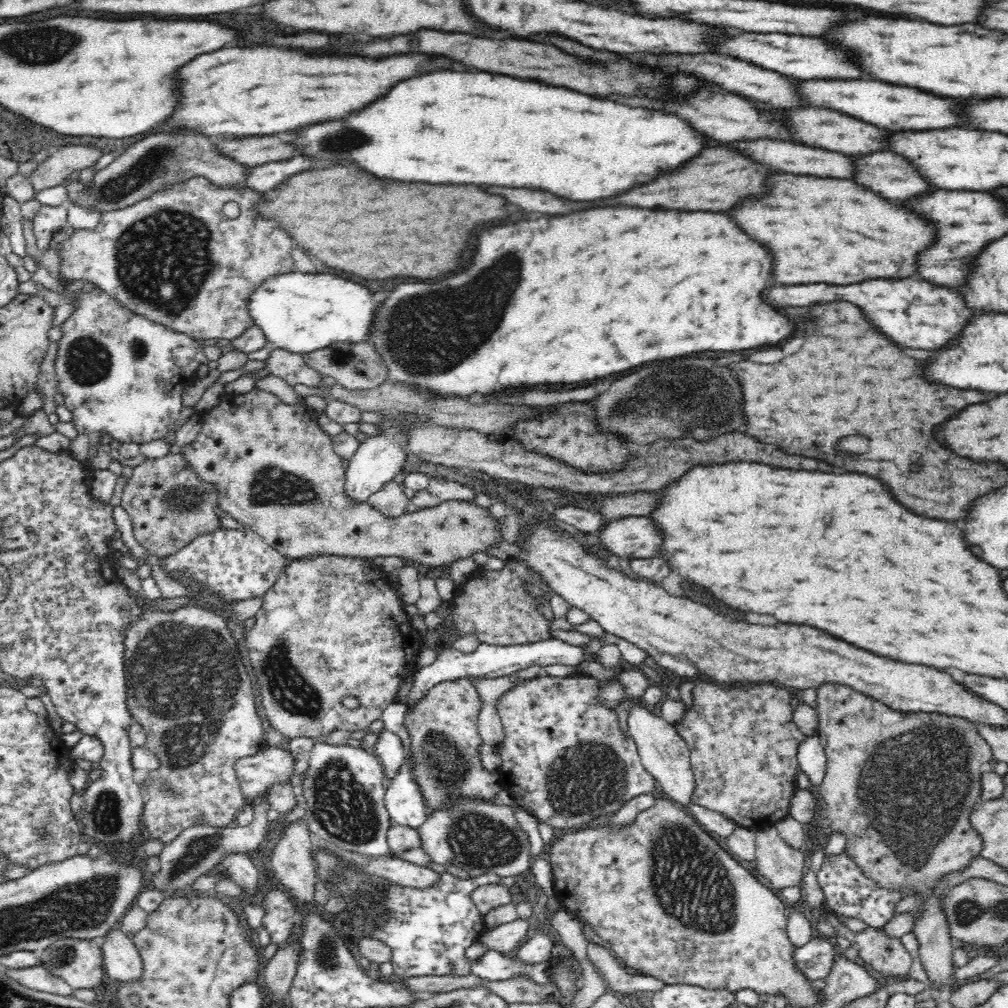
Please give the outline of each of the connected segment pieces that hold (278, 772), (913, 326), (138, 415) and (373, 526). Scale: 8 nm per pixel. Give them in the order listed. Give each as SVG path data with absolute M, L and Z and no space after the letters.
M266 744L258 754L238 762L236 772L244 798L252 803L269 788L290 783L296 772L296 757L285 747Z
M868 278L856 284L846 286L830 286L824 282L818 284L794 284L794 286L766 286L762 292L762 300L772 308L802 308L812 302L828 300L846 300L858 308L880 334L884 334L890 342L902 348L926 348L940 346L960 322L972 312L960 306L960 298L946 288L936 288L928 282L912 280L912 278Z
M88 288L84 294L80 294L73 299L76 310L62 324L63 336L60 338L57 346L54 366L59 392L64 396L65 405L73 412L75 428L79 434L90 434L90 432L108 434L110 438L113 438L114 444L124 442L147 443L163 438L173 428L174 422L183 408L181 401L183 388L195 382L198 364L206 361L201 350L202 346L187 334L168 330L161 324L152 322L139 314L129 311L125 307L120 306L116 299L106 295L104 292L100 292L100 290Z
M258 387L245 391L244 394L238 396L222 396L220 404L214 406L212 410L208 410L202 416L202 428L198 432L196 439L180 448L180 457L184 459L188 468L192 469L192 476L200 479L203 484L212 488L213 496L216 497L216 506L220 510L224 510L227 516L231 516L245 528L248 528L259 535L270 545L276 547L282 554L293 559L300 559L304 556L316 555L332 555L334 557L356 557L364 559L373 559L376 556L402 556L403 558L418 561L423 565L436 567L437 565L449 565L457 559L471 556L477 550L484 550L486 544L490 544L494 540L494 536L499 536L498 531L494 529L494 521L486 511L486 508L478 507L472 502L445 502L435 506L434 509L418 509L412 513L404 512L397 516L389 517L382 514L367 499L355 498L347 490L347 474L346 469L342 466L343 458L340 458L332 446L332 439L318 424L317 416L308 410L304 397L300 396L298 402L285 403L275 391L262 390Z

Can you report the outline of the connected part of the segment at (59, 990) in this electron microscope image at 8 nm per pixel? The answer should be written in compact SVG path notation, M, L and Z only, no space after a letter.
M39 965L22 970L7 969L7 973L10 978L18 980L26 988L63 997L74 997L75 988L72 988L63 978L50 974Z

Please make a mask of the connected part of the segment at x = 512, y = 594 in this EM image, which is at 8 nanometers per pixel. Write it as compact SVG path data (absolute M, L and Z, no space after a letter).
M524 564L501 572L486 572L482 578L470 578L461 585L451 601L453 612L450 620L458 628L456 635L462 637L469 631L476 631L480 642L501 646L528 644L550 638L549 621L535 607L542 599L531 599L522 588L523 580L544 586L532 572L524 568Z

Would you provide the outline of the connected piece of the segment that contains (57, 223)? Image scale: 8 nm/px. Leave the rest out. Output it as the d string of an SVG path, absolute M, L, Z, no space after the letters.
M66 204L42 205L33 220L33 232L40 251L44 252L50 246L49 243L54 232L65 228L67 214Z

